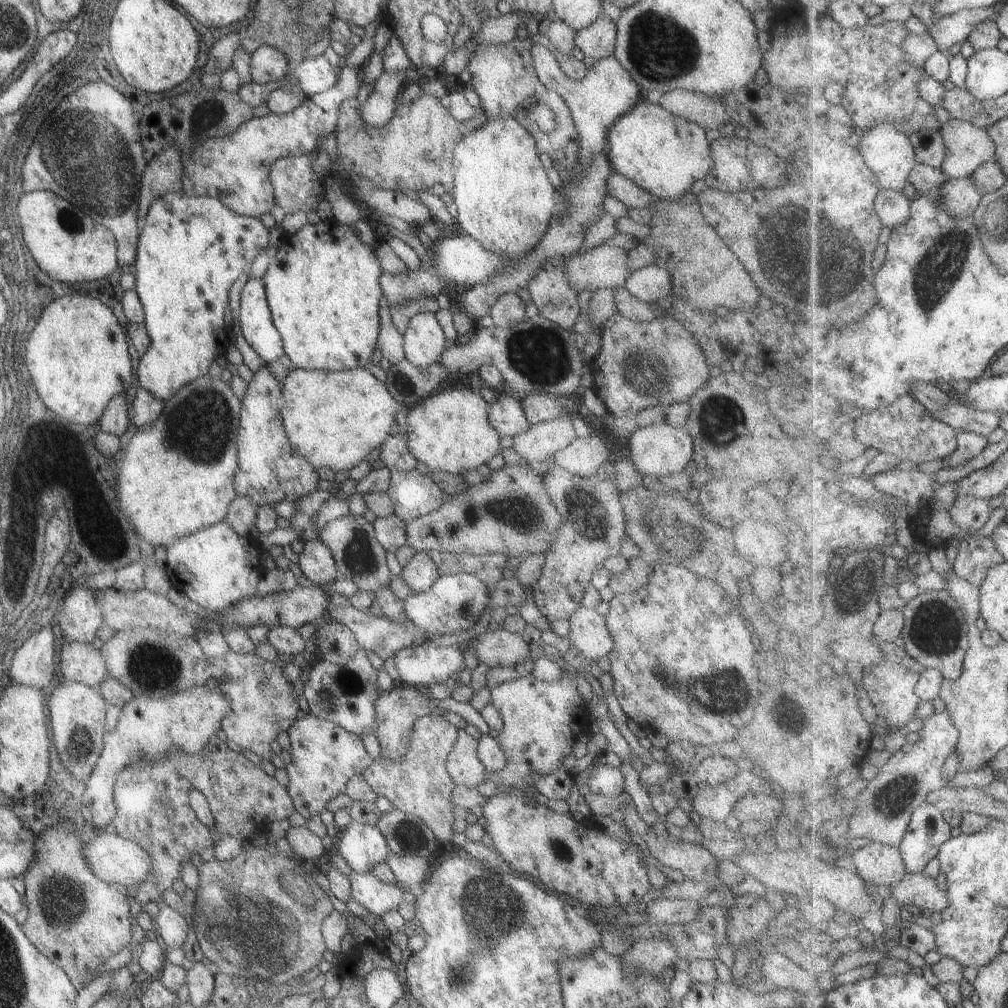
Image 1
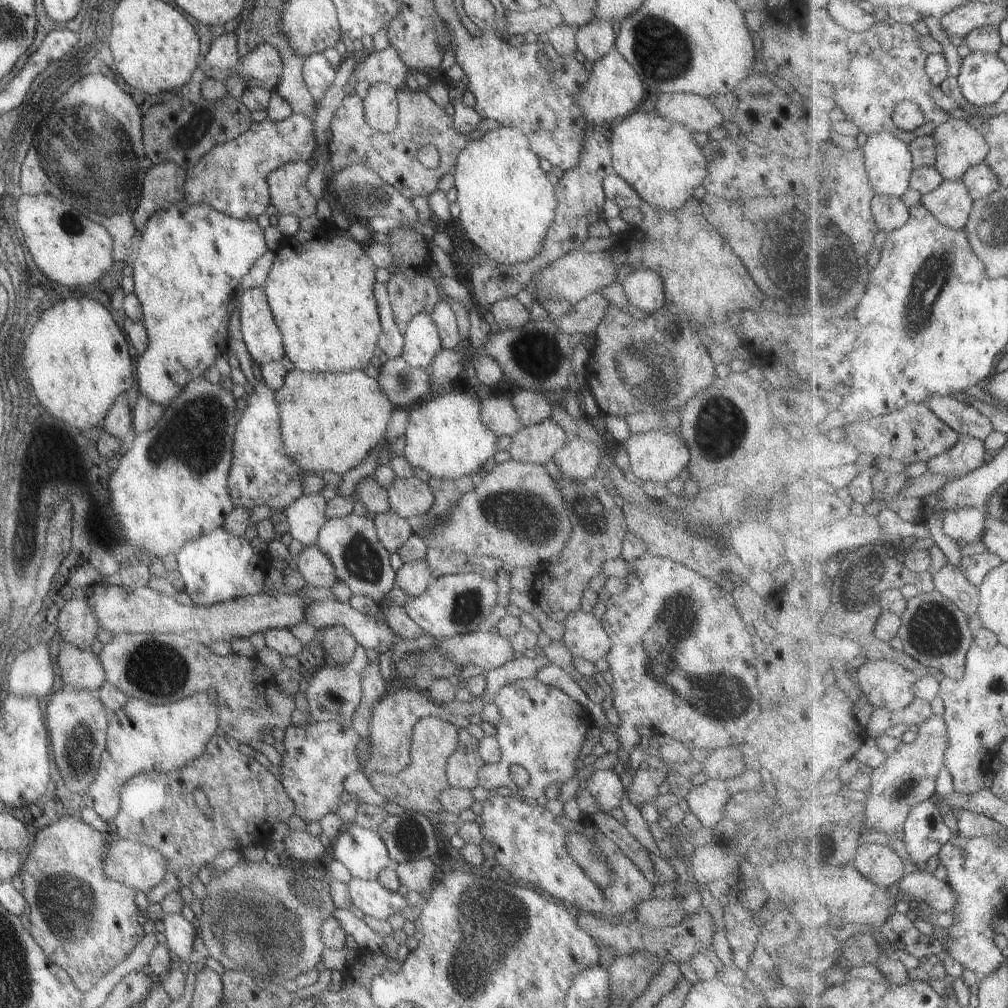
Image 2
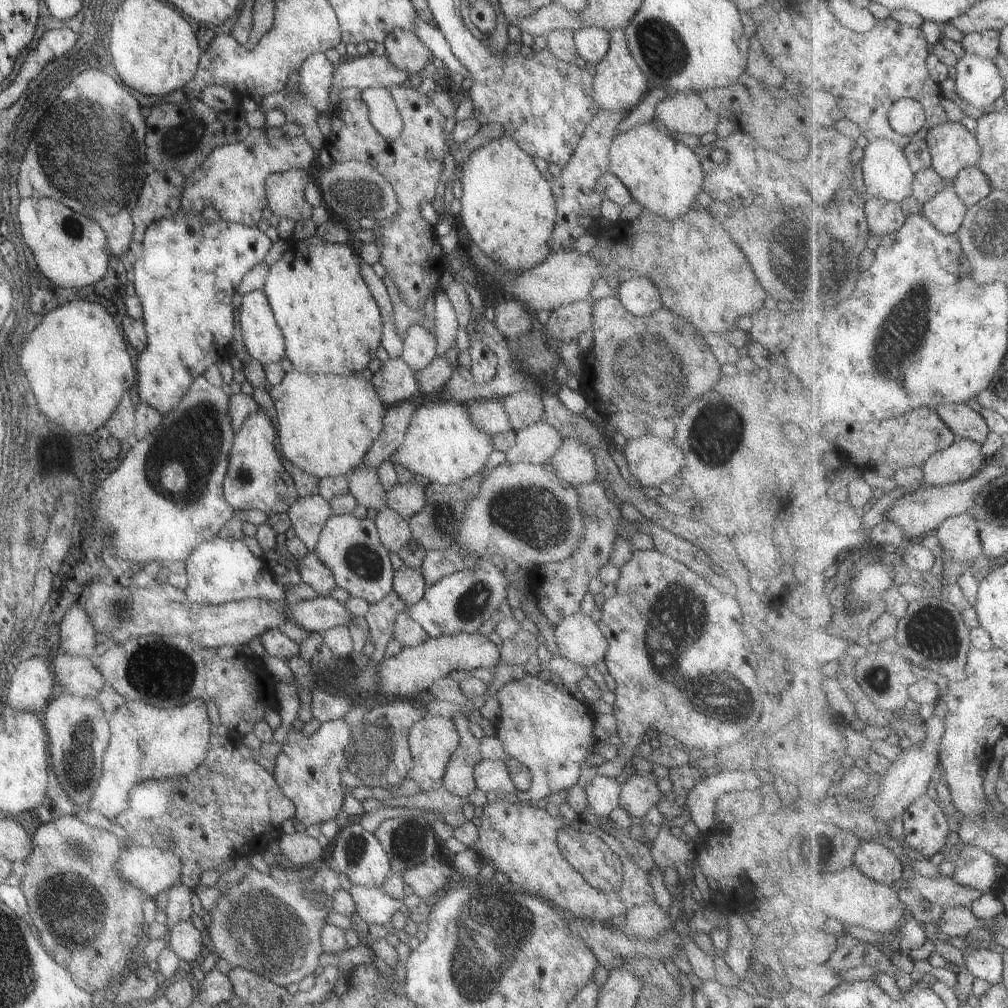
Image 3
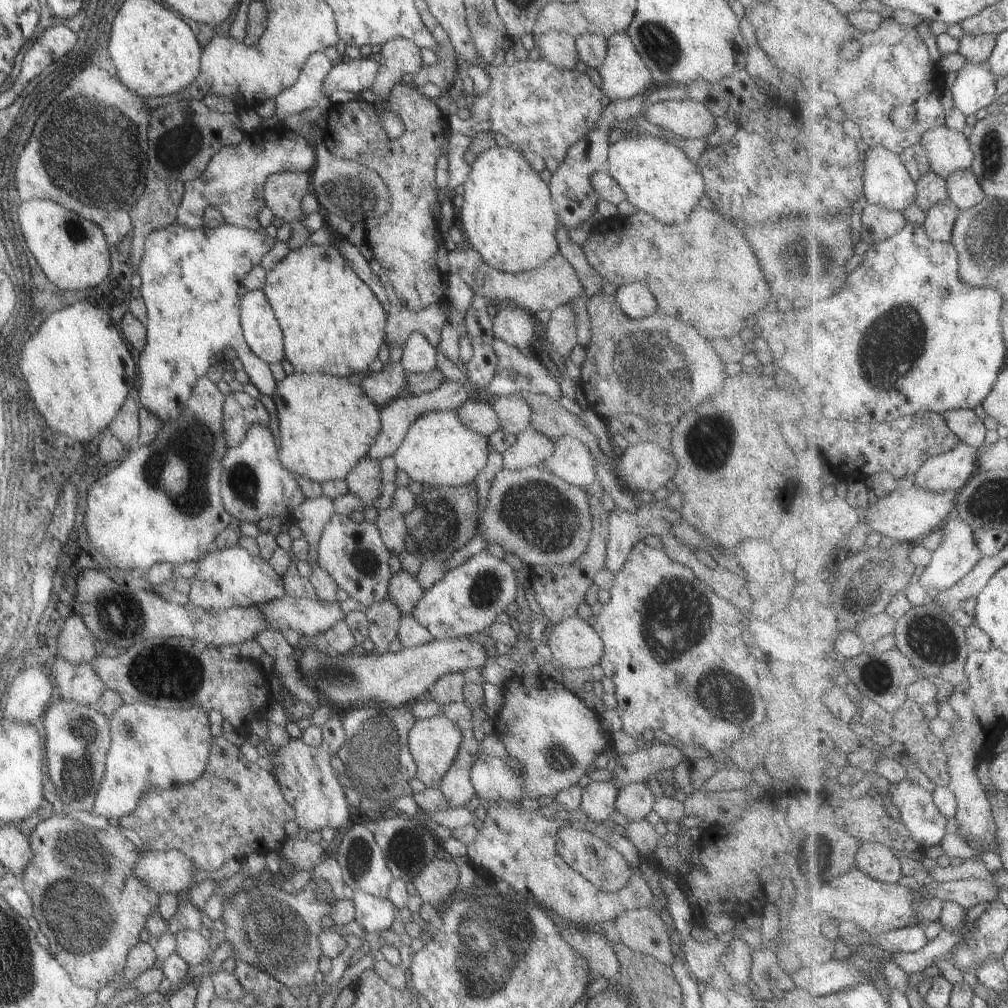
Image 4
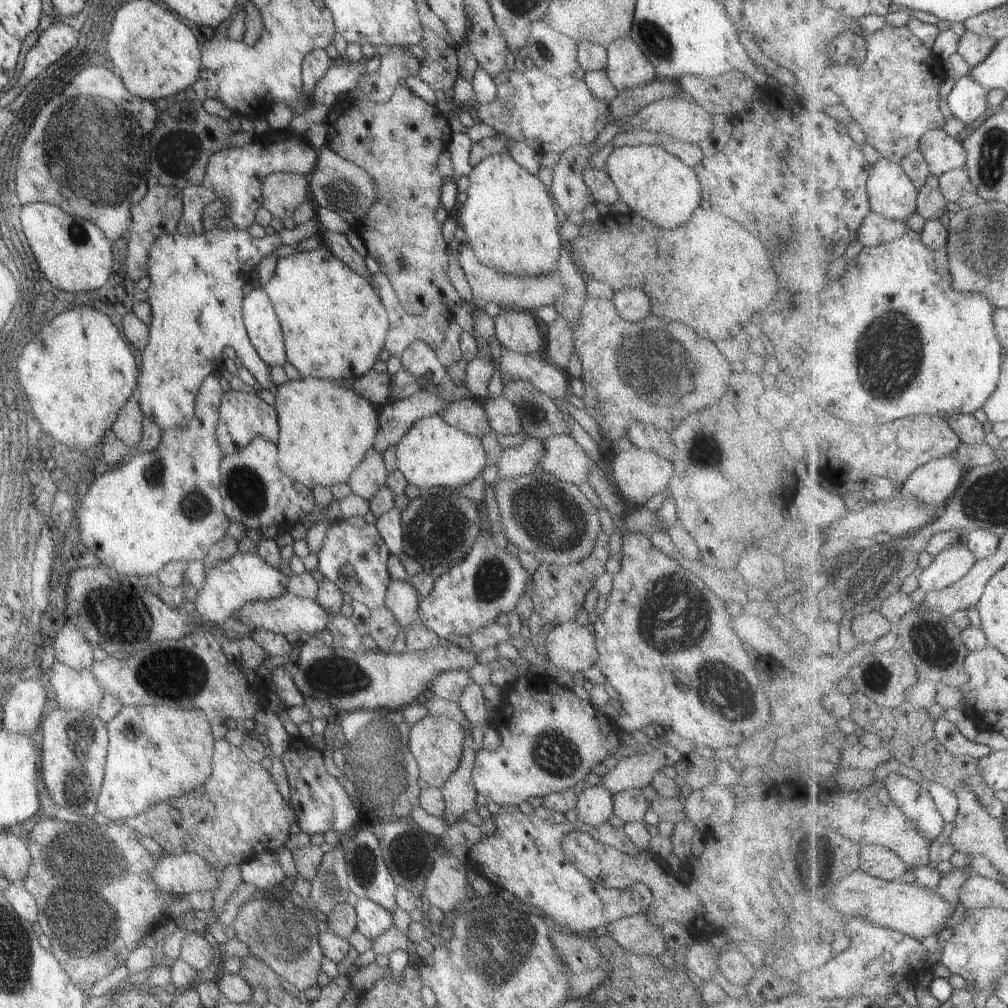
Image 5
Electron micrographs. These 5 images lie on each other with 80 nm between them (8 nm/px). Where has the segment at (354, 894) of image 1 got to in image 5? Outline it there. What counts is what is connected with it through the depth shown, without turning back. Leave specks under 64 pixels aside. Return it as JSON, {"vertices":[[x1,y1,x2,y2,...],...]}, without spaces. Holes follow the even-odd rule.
{"vertices":[[357,899,354,913,357,932,371,941,392,925,392,914,367,899]]}

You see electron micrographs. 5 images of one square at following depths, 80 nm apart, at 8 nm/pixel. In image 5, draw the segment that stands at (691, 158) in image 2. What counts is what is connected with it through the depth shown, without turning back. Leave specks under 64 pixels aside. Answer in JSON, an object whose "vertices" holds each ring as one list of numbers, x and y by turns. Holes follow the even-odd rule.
{"vertices":[[659,144,621,146,612,150,605,158,604,171,611,179,619,200,623,201,630,212,637,213,646,221,662,229,677,228,683,224,689,215,698,207,700,188,694,170,683,165,674,155,667,153]]}

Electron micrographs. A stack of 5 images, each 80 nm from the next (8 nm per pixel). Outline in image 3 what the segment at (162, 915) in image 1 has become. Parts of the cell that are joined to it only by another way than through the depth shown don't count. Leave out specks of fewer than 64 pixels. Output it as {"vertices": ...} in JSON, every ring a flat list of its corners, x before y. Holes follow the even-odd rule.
{"vertices":[[179,921,168,930,165,939,179,960,193,964,200,953,206,952,199,933,191,923]]}

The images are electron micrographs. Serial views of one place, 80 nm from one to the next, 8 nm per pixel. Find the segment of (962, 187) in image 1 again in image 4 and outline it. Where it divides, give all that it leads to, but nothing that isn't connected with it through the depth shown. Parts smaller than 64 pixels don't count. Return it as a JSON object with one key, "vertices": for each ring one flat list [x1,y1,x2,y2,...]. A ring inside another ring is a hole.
{"vertices":[[951,200,944,205,934,205,928,210,926,221,923,224,926,234,931,240,951,243,960,212,960,208]]}

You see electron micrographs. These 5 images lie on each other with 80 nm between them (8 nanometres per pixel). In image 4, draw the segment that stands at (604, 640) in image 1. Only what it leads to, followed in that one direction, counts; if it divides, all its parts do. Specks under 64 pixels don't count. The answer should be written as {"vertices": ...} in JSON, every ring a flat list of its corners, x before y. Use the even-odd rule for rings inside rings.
{"vertices":[[576,614,551,628,546,645,553,661,574,671,597,664,602,651,601,639,593,627]]}

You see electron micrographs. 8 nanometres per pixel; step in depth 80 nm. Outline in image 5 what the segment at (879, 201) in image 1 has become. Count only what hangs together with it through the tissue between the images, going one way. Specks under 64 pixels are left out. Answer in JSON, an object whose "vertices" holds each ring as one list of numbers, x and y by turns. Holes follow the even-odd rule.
{"vertices":[[869,211,861,225,856,240,864,247,876,247,900,239,908,233,909,226,901,221,894,221,875,211]]}

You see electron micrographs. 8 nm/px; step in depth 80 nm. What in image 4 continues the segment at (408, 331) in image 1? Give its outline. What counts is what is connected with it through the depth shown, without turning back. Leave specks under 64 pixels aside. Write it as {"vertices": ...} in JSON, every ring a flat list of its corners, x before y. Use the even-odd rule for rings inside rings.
{"vertices":[[412,332,400,348,400,365,405,373,422,373,435,369,436,347,418,332]]}

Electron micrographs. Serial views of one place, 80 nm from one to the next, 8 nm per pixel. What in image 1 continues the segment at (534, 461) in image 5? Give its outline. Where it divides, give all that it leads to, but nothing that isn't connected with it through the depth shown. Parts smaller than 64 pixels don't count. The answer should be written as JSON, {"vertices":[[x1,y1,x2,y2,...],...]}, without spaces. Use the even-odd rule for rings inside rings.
{"vertices":[[560,414,516,434,510,448,521,456,523,462,542,461,575,437,569,416]]}

